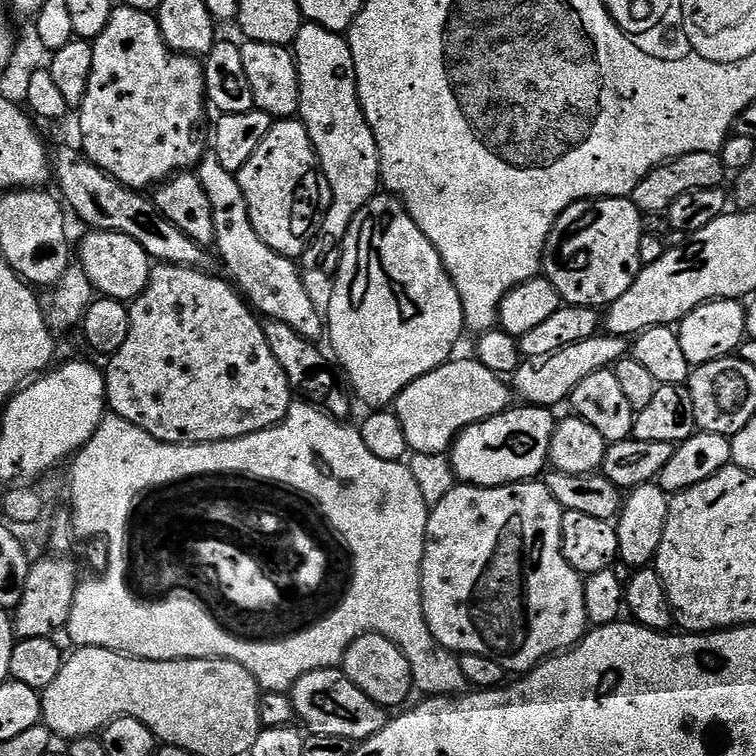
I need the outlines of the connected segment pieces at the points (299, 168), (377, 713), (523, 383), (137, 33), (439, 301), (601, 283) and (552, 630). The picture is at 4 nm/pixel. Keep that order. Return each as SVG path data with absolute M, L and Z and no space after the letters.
M298 118L276 120L270 134L262 138L262 146L258 146L258 150L250 154L250 162L242 166L238 179L242 186L242 194L246 194L250 222L254 230L258 230L258 238L262 238L262 242L266 242L266 246L270 246L270 250L278 254L289 258L303 257L308 245L320 231L330 199L328 183L323 170L320 169L320 162L316 159L316 151L310 142L308 127Z
M339 667L314 670L298 678L290 695L297 717L301 721L304 719L315 734L338 734L347 740L359 742L378 734L378 730L385 728L390 719L386 709L358 690L358 686L354 686L354 682L350 682Z
M597 334L582 342L574 342L558 350L553 356L545 356L539 362L521 363L520 369L512 373L510 384L515 395L520 395L524 399L521 401L525 405L555 409L556 404L562 403L563 400L565 403L571 397L578 382L582 382L582 378L590 378L590 374L603 368L612 368L619 360L625 359L629 352L630 344L625 337Z
M123 6L113 7L110 22L98 34L92 49L94 66L90 70L86 98L78 109L79 143L84 155L120 184L137 190L151 189L178 172L195 169L206 155L203 63L195 56L173 52L164 41L153 13Z
M391 194L372 196L370 202L354 214L354 222L350 222L350 230L338 253L339 260L340 269L332 284L328 312L326 308L326 340L332 343L331 355L342 372L344 367L346 380L348 375L347 383L355 399L369 404L369 409L384 410L415 379L453 359L455 352L452 351L460 335L466 332L462 298L458 298L458 290L434 242L418 230L418 222L410 218L404 203Z
M599 196L597 200L579 200L572 204L554 222L550 238L544 247L543 275L558 290L564 304L577 304L597 310L607 309L636 281L640 273L640 243L644 240L645 217L636 209L631 198L623 196Z
M460 482L449 488L446 498L442 498L442 502L431 505L426 526L420 585L422 586L422 606L426 614L428 629L441 646L457 654L469 652L470 654L482 654L486 658L494 658L494 662L501 664L505 673L508 674L527 674L541 660L547 660L550 656L567 652L579 640L584 639L590 628L584 601L584 580L580 573L575 572L570 566L570 562L566 562L564 557L562 550L562 518L564 514L564 509L556 501L554 494L550 494L548 485L544 482L503 484L497 488L475 488L473 484Z

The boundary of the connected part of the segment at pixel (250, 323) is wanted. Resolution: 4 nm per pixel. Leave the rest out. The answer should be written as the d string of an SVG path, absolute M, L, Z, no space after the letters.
M157 263L152 269L146 290L142 290L142 294L131 301L128 310L130 334L126 334L126 342L122 342L122 346L113 356L107 357L108 368L103 369L108 408L126 422L134 422L134 426L146 430L146 434L167 444L213 444L219 440L249 436L279 424L286 418L288 409L294 403L294 389L289 384L286 374L282 374L282 366L278 366L278 358L274 358L270 342L266 342L264 325L258 319L257 313L227 279L219 280L216 276L207 276L208 274L207 271L198 268L183 268L181 264Z

